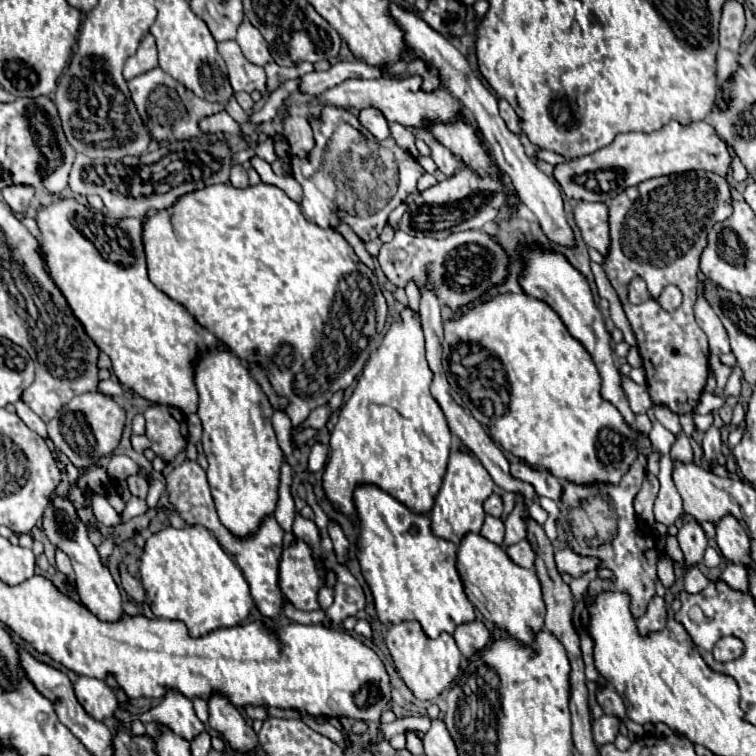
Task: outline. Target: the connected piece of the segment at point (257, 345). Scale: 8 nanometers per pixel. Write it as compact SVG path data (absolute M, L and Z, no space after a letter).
M260 182L256 186L238 190L238 188L232 188L230 184L220 184L220 186L208 186L204 190L186 194L172 208L160 210L156 216L152 216L144 224L144 248L146 248L146 260L148 260L148 276L150 276L152 284L158 290L162 290L164 294L168 294L172 300L180 302L196 318L196 322L200 326L214 332L214 336L218 340L222 340L226 346L230 346L230 350L242 362L258 364L264 368L264 372L272 384L272 390L278 396L288 400L288 406L284 408L284 412L290 416L294 428L314 408L326 406L328 400L332 398L332 394L352 386L356 376L362 372L370 352L376 348L376 336L380 336L380 332L384 330L384 324L386 324L386 314L388 314L386 300L384 300L382 290L378 286L378 278L372 274L372 270L360 262L360 258L356 256L356 252L352 250L352 246L346 242L346 238L342 234L338 234L336 230L322 230L316 224L306 222L306 218L300 212L300 206L294 200L290 200L276 186L268 186L268 184Z

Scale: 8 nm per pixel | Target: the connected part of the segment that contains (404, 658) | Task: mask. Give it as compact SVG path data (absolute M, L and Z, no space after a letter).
M416 620L390 624L386 634L386 646L390 650L398 674L404 678L406 686L414 692L418 700L434 700L446 686L450 686L450 682L460 672L462 654L456 646L454 636L442 632L438 638L430 638L424 634L422 626Z

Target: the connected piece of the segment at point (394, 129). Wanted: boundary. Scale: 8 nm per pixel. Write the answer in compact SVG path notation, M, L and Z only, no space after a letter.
M390 122L390 132L392 132L392 138L396 140L396 144L398 144L404 152L408 152L408 154L412 154L412 156L418 156L418 150L416 150L416 146L414 146L414 134L412 134L408 128L400 126L398 122Z

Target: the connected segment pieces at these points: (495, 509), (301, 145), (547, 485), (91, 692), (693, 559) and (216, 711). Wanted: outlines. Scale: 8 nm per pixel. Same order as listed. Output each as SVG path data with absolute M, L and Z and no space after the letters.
M494 492L494 494L484 502L484 510L486 510L486 514L500 518L502 512L504 512L504 506L502 506L502 498L500 498L500 494Z
M286 114L282 120L282 134L290 144L290 154L294 156L308 156L314 146L312 128L308 118L302 114Z
M524 462L518 464L510 464L510 474L526 484L532 484L536 494L539 497L544 496L556 502L560 500L560 492L562 492L562 484L558 482L556 476L552 476L548 470L538 470L538 468L530 468Z
M78 676L78 680L74 682L74 692L84 710L96 720L110 718L118 708L116 692L106 684L106 680Z
M684 514L682 520L684 520L684 524L676 538L684 552L684 562L688 566L696 566L698 562L702 562L704 550L708 548L708 540L706 540L706 534L704 534L700 522L696 518L692 518L692 514Z
M212 694L208 698L208 724L218 730L234 750L254 750L258 746L256 732L244 722L238 708L226 694Z

